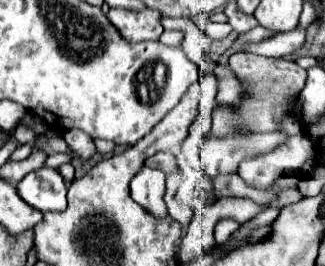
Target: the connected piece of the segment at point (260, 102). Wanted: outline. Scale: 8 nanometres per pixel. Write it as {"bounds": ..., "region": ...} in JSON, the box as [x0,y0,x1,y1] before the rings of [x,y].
{"bounds":[212,53,306,137],"region":[[[236,53],[229,58],[229,65],[242,85],[242,101],[238,105],[222,105],[212,111],[212,129],[216,137],[226,137],[232,133],[277,132],[276,119],[284,117],[284,103],[290,95],[300,93],[306,81],[306,71],[297,63],[284,59],[272,59],[254,53]]]}

